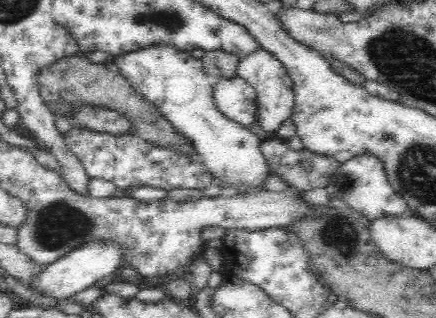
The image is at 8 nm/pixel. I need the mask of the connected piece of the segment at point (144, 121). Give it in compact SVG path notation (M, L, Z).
M85 54L82 57L67 55L56 60L53 64L43 67L39 72L40 95L47 108L56 117L65 117L70 113L73 105L77 103L94 104L96 107L118 112L127 119L127 134L146 140L149 144L159 148L171 148L175 152L182 152L191 160L201 163L195 147L183 133L175 130L173 125L159 112L157 107L147 102L139 93L122 77L115 63L109 61L105 64L89 64Z

